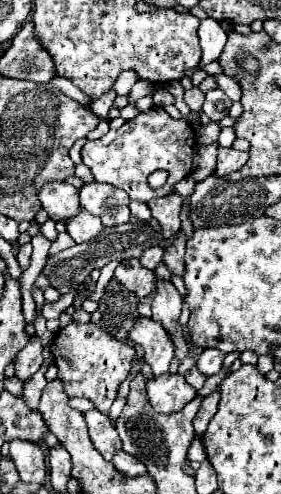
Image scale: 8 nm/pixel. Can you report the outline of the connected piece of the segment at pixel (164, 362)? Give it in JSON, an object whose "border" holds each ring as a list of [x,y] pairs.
{"border":[[[139,318],[129,332],[129,338],[145,350],[145,362],[151,366],[153,376],[169,372],[169,364],[173,360],[173,342],[159,322]]]}

